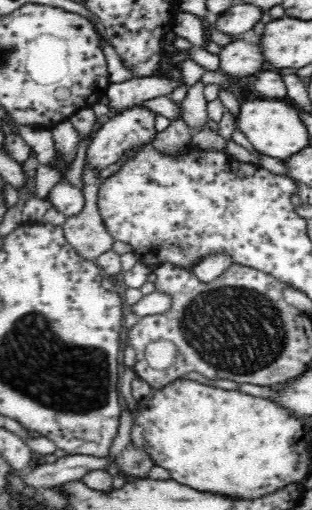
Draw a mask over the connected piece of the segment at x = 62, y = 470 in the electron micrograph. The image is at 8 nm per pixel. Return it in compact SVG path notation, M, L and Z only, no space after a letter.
M86 454L66 455L57 459L56 462L46 463L35 469L28 469L21 475L26 484L36 488L56 488L71 482L82 479L87 472L93 470L109 470L111 459Z

